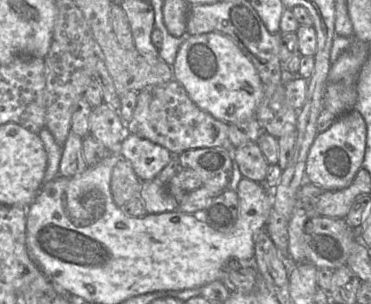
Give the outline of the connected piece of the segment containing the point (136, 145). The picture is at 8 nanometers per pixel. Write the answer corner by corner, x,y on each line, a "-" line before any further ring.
125,133
118,148
118,154
132,166
134,172
142,182
155,179
174,157
165,147
130,133

